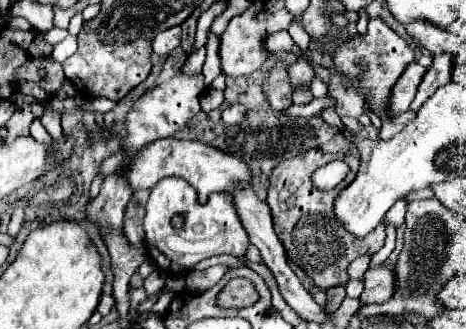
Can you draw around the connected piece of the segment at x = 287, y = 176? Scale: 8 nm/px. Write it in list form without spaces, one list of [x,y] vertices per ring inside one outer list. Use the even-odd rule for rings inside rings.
[[[320,149],[306,151],[294,159],[282,161],[270,175],[270,189],[268,189],[268,205],[272,209],[272,219],[274,219],[274,229],[276,235],[280,237],[288,259],[292,259],[320,289],[330,289],[334,285],[346,285],[348,283],[348,273],[346,267],[362,257],[362,255],[374,255],[382,245],[384,245],[384,225],[378,231],[372,231],[366,239],[350,239],[338,223],[334,223],[334,213],[332,213],[332,203],[342,191],[342,187],[350,185],[354,181],[354,175],[358,173],[360,167],[360,157],[358,155],[344,155],[344,153],[322,153]],[[330,161],[344,161],[350,171],[346,179],[330,189],[322,191],[312,183],[312,173],[318,167],[328,165]],[[340,245],[342,245],[342,255],[340,255]]]

